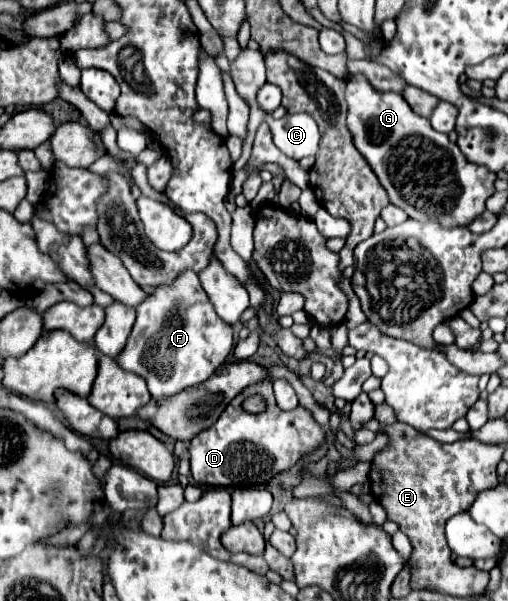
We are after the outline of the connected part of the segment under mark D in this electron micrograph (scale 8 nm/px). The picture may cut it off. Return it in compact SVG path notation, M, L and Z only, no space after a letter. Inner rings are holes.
M269 382L255 384L255 388L247 388L241 396L233 398L233 402L225 408L225 412L211 428L203 430L191 440L189 448L191 476L197 484L207 486L241 488L261 484L271 480L277 472L291 468L305 454L319 448L323 440L325 440L323 428L313 420L313 416L305 408L299 406L293 412L283 412L275 404L271 384ZM255 394L263 396L267 404L267 408L259 414L243 410L243 402Z

